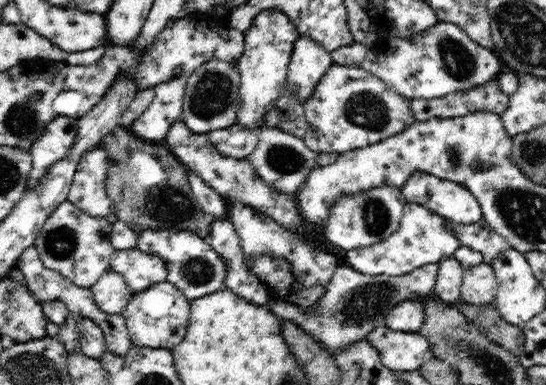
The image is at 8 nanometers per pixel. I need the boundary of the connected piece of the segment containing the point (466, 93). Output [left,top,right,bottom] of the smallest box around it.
[410,79,510,122]

